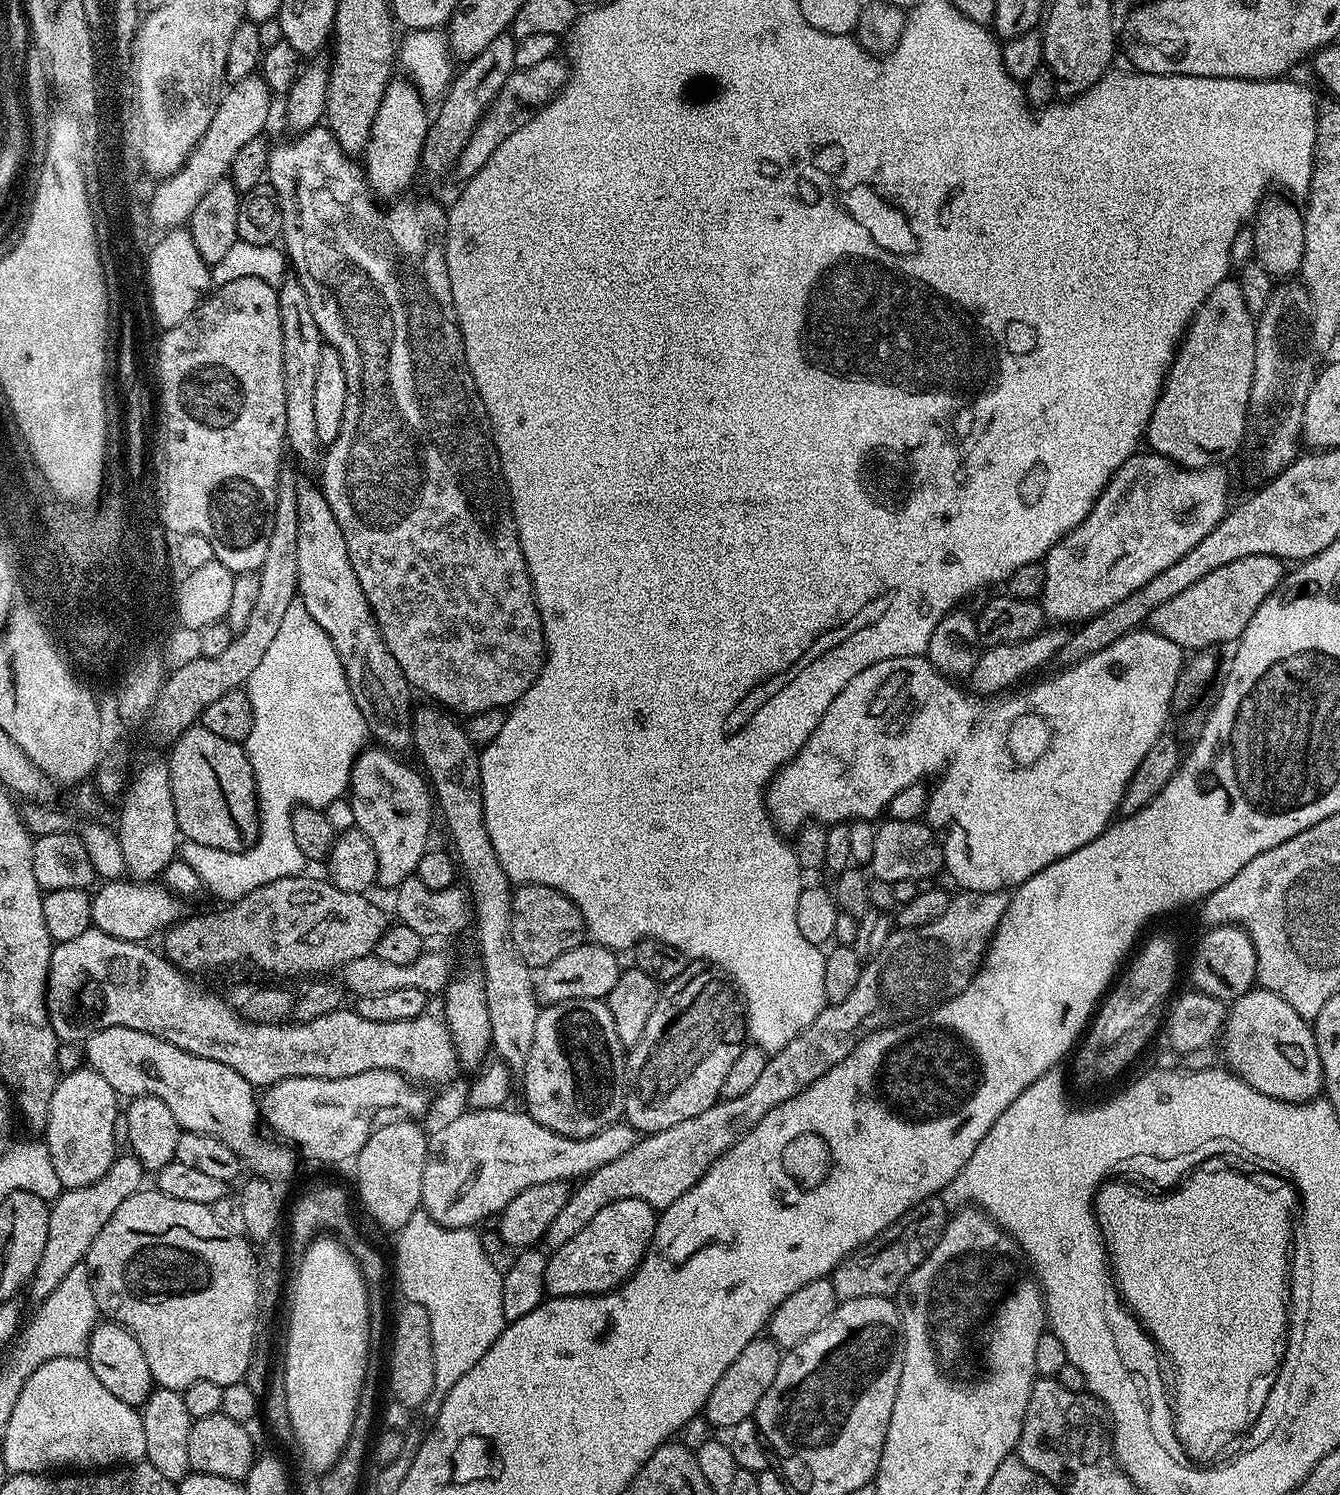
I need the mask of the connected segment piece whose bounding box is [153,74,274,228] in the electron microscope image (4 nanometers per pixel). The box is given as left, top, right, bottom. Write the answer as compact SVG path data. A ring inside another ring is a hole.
M259 74L235 81L221 95L220 105L216 108L214 118L210 120L210 126L206 128L206 134L188 155L187 162L181 166L175 180L165 184L157 193L153 209L156 220L161 224L173 224L175 228L187 225L198 202L206 198L206 192L231 173L238 150L242 150L246 142L265 131L263 128L267 126L268 115L272 112L272 100L274 101L274 93L269 90L264 77Z

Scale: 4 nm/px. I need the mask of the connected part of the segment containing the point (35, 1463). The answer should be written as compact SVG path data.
M78 1356L50 1358L26 1378L26 1386L22 1386L18 1402L14 1402L14 1414L6 1422L2 1444L4 1464L12 1474L108 1470L146 1457L146 1433L142 1431L139 1411L110 1394L90 1370L87 1359Z

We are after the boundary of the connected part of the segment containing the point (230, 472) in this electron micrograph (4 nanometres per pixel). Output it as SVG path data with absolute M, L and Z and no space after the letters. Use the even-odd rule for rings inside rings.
M236 278L234 282L216 288L187 318L178 322L178 326L167 329L159 337L165 345L165 353L161 355L161 368L164 370L164 404L168 404L170 416L164 526L169 533L176 532L180 536L200 534L212 545L215 559L237 574L256 572L262 566L262 558L266 558L266 545L270 543L270 530L274 526L276 487L282 467L280 451L285 451L286 448L286 386L282 378L282 318L278 318L279 297L279 291L273 285L262 282L260 278Z

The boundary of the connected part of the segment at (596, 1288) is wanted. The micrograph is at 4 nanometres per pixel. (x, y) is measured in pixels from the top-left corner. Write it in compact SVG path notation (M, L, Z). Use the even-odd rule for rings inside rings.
M626 1198L598 1210L579 1234L566 1246L548 1256L544 1290L553 1296L603 1296L631 1278L639 1268L652 1241L658 1219L657 1209L638 1198Z

